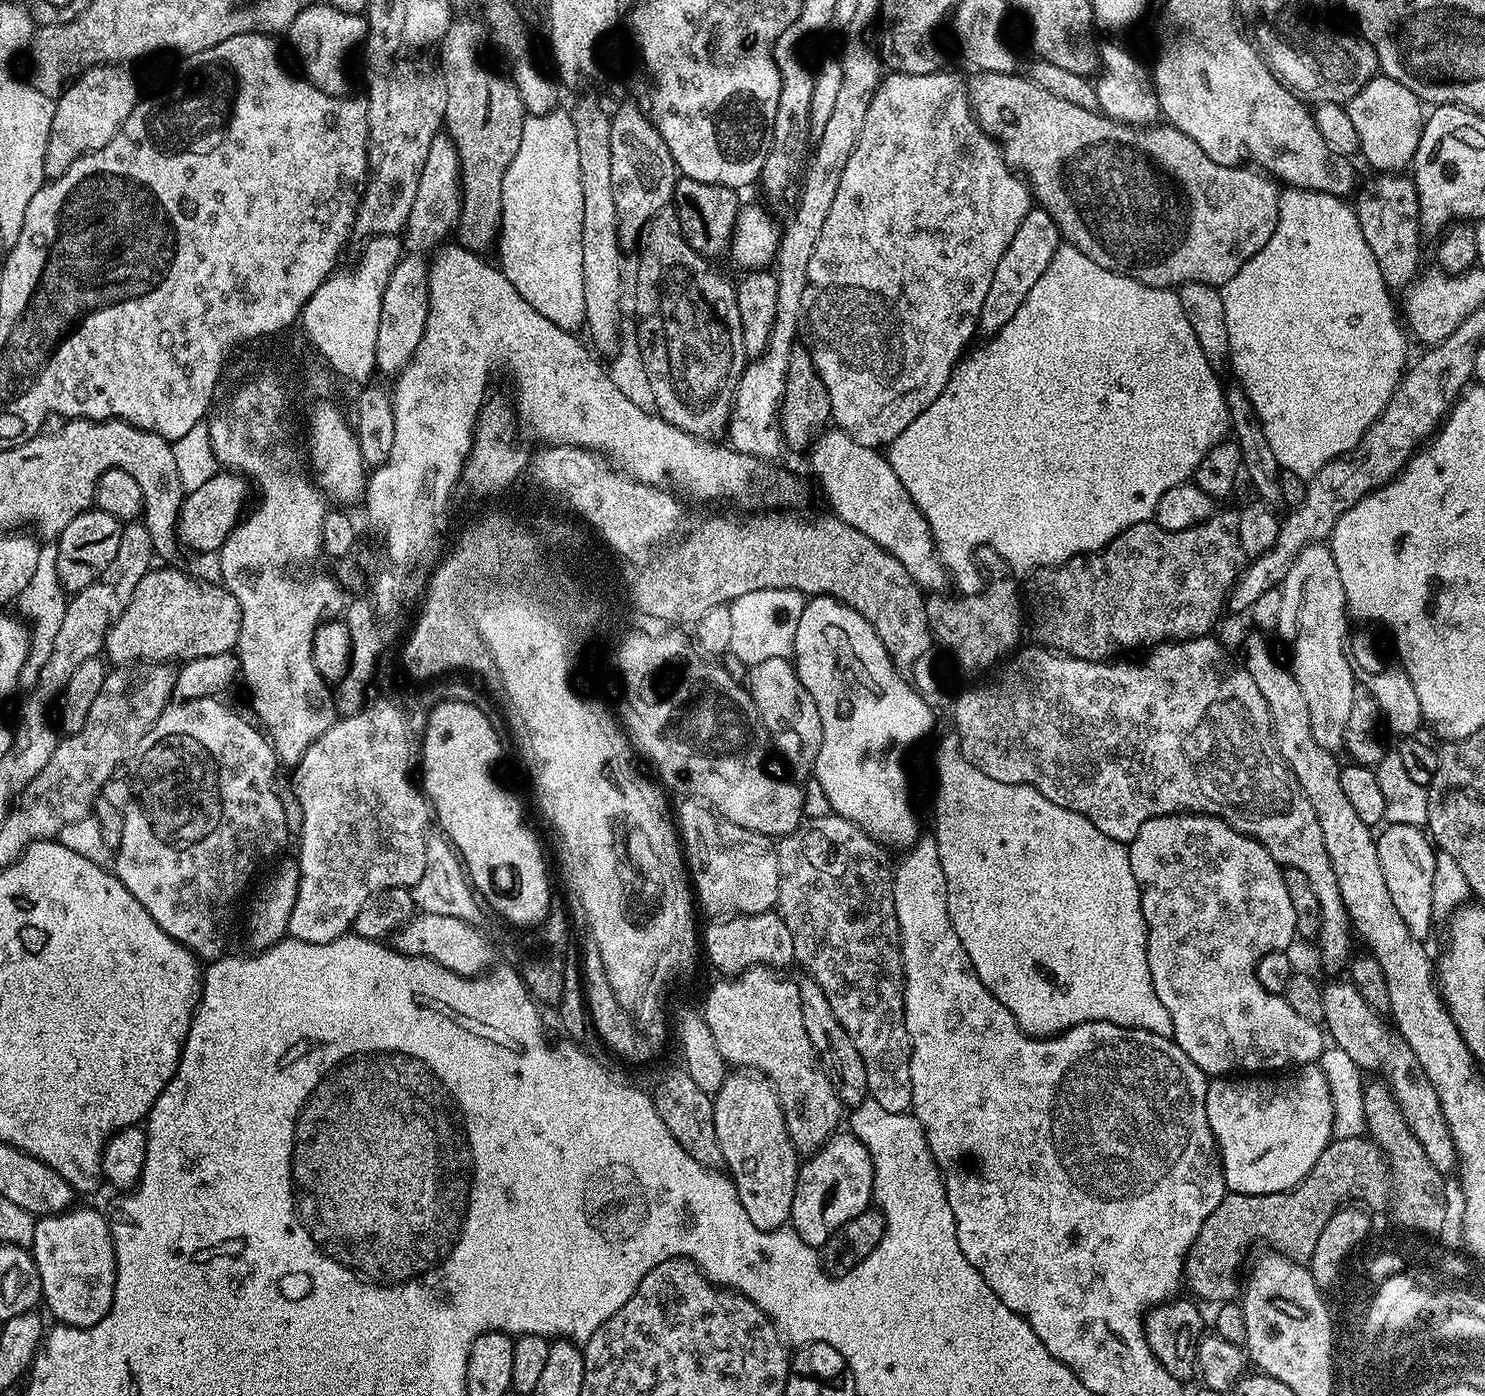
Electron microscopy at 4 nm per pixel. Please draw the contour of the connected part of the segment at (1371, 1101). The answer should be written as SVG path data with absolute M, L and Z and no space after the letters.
M1370 1082L1363 1085L1365 1129L1367 1135L1384 1152L1384 1158L1388 1161L1390 1173L1390 1196L1393 1201L1400 1203L1400 1209L1396 1212L1396 1220L1401 1224L1401 1229L1414 1231L1440 1231L1446 1227L1446 1221L1450 1212L1444 1209L1444 1180L1445 1173L1439 1172L1426 1158L1426 1150L1418 1138L1414 1138L1414 1130L1406 1126L1406 1118L1402 1118L1400 1104L1392 1093L1388 1091L1387 1084Z

